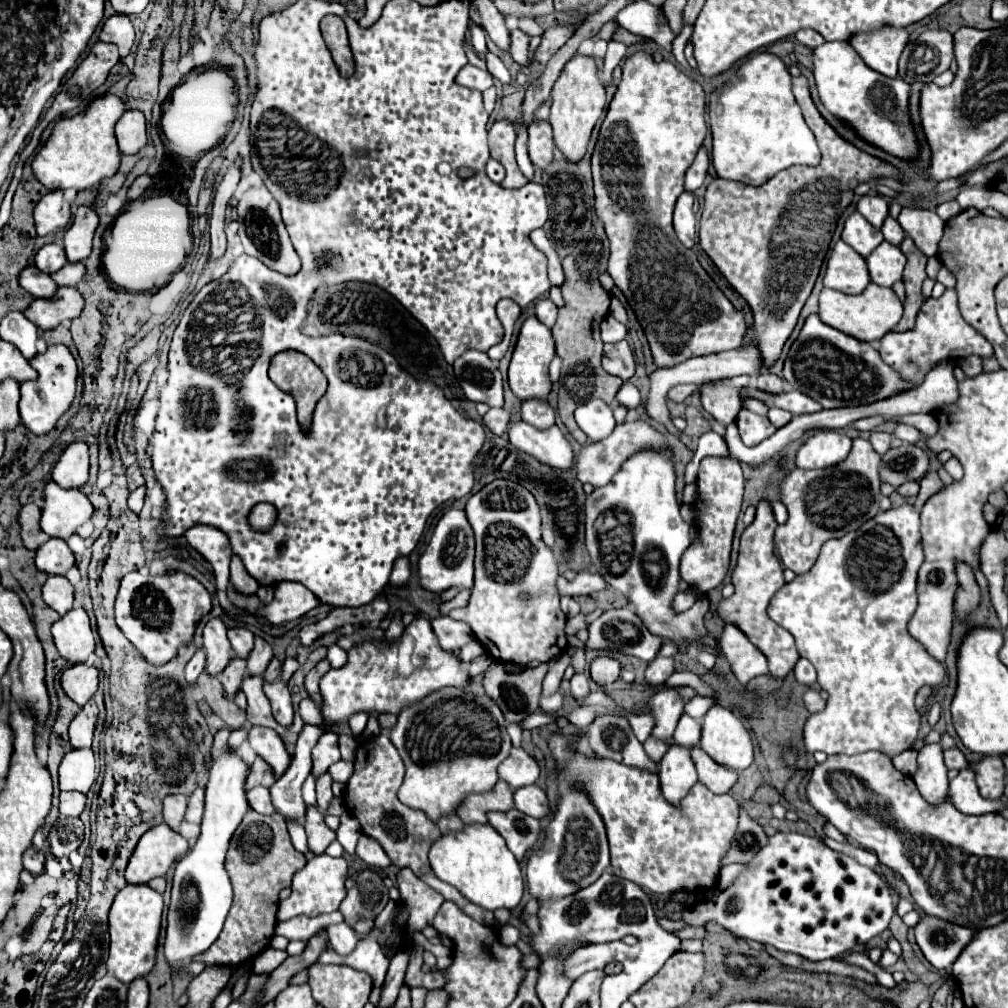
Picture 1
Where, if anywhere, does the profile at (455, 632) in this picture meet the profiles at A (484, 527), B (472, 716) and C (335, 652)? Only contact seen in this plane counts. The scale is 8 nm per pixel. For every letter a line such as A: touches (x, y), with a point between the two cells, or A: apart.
A: touches (465, 623)
B: apart
C: apart

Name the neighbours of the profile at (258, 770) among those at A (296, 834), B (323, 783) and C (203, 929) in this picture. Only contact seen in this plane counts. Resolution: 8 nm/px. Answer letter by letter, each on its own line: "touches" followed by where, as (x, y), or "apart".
A: apart
B: apart
C: touches (245, 779)

